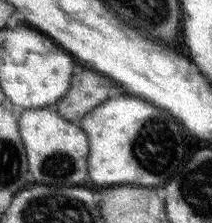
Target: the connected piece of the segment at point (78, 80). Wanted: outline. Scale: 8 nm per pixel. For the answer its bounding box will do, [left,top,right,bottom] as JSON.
[56,68,112,124]

